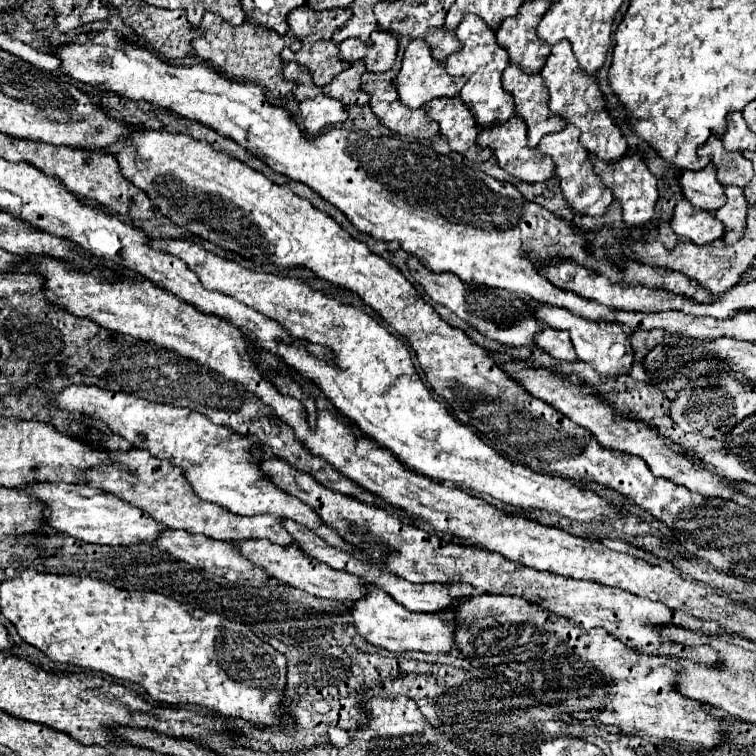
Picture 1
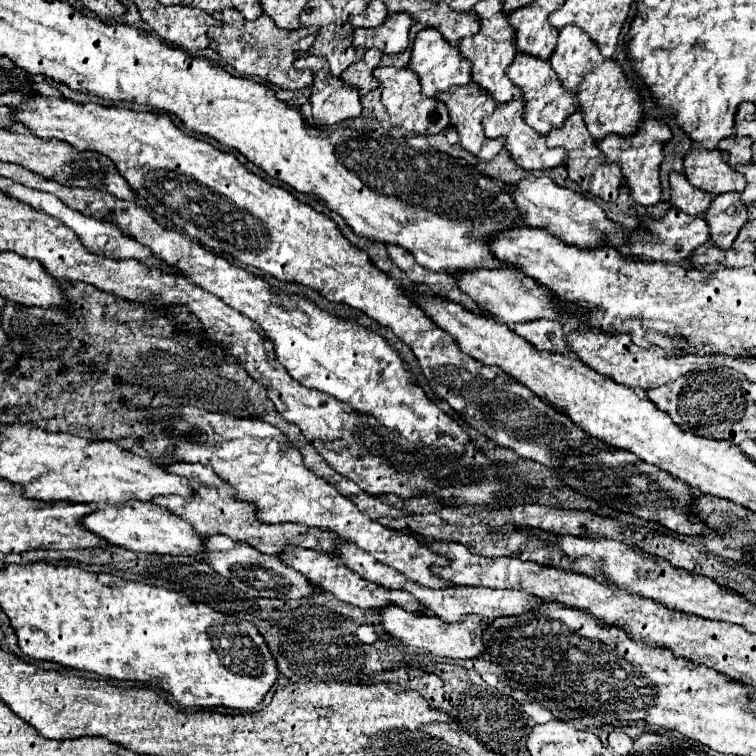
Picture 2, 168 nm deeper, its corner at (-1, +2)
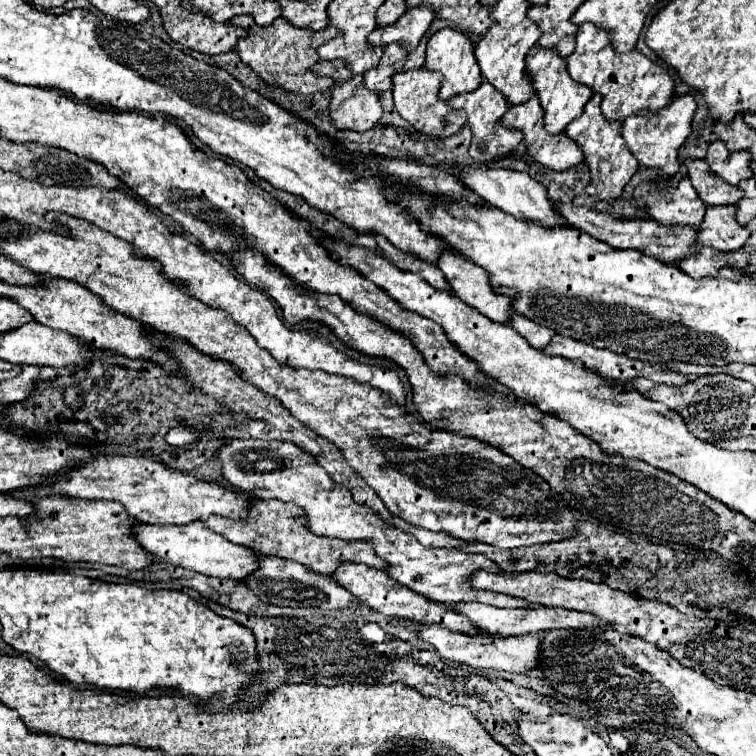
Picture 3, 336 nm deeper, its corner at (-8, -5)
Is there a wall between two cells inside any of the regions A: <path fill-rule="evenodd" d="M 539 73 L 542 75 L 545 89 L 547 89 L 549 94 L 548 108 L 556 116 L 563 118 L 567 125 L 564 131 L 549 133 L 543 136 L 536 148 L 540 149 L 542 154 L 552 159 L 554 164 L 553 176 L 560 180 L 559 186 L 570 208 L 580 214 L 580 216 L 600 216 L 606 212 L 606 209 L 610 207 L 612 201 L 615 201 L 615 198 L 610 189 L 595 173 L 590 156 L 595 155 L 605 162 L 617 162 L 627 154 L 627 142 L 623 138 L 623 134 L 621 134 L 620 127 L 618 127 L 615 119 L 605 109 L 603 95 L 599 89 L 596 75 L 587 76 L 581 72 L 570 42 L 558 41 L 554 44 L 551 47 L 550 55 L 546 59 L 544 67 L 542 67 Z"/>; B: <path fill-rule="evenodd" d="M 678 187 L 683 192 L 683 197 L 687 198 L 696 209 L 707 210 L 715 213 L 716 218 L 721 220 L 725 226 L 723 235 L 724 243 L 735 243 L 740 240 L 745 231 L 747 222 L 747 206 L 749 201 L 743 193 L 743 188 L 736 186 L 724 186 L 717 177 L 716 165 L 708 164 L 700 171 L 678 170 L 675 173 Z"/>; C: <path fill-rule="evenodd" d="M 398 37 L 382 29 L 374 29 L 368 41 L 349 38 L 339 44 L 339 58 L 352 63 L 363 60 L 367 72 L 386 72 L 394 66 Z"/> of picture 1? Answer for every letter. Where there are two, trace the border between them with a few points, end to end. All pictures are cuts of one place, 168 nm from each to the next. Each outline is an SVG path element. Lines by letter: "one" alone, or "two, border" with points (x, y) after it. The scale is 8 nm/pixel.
A: two, border (567, 125), (573, 125), (580, 132), (578, 140), (590, 155)
B: two, border (725, 186), (724, 195), (726, 199), (715, 212)
C: one

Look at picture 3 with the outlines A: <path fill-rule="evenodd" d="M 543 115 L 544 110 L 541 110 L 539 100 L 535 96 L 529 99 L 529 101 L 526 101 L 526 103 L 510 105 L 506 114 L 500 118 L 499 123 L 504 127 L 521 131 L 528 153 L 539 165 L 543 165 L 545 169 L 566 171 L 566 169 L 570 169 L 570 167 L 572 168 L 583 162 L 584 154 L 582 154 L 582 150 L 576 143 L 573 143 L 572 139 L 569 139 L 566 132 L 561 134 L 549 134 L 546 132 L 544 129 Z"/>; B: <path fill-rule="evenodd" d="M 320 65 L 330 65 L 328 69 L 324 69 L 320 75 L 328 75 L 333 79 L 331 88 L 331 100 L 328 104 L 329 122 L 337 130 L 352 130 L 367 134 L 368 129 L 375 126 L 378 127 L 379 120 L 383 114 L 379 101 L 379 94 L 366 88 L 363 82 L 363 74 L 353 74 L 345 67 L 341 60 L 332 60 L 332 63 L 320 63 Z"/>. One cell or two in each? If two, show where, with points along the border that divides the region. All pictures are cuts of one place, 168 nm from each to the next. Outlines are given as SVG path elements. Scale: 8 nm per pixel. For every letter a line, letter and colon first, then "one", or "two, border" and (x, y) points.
A: one
B: one

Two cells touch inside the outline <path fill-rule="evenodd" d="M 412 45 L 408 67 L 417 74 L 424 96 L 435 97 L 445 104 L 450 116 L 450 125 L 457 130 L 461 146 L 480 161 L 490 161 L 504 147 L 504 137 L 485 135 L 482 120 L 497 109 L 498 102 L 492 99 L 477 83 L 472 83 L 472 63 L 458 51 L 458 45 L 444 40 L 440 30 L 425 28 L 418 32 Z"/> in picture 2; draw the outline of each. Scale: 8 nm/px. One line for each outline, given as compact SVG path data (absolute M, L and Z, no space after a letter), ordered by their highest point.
M425 28L418 32L412 45L411 61L408 67L417 74L424 96L435 97L437 92L449 90L450 87L472 83L472 63L458 51L458 45L444 40L440 30Z
M477 83L450 87L449 90L437 92L435 99L445 104L450 116L450 125L457 130L464 150L470 152L472 157L480 161L490 161L498 156L504 147L506 139L500 136L491 137L485 135L482 125L484 117L497 109L498 102L495 99L492 99Z

